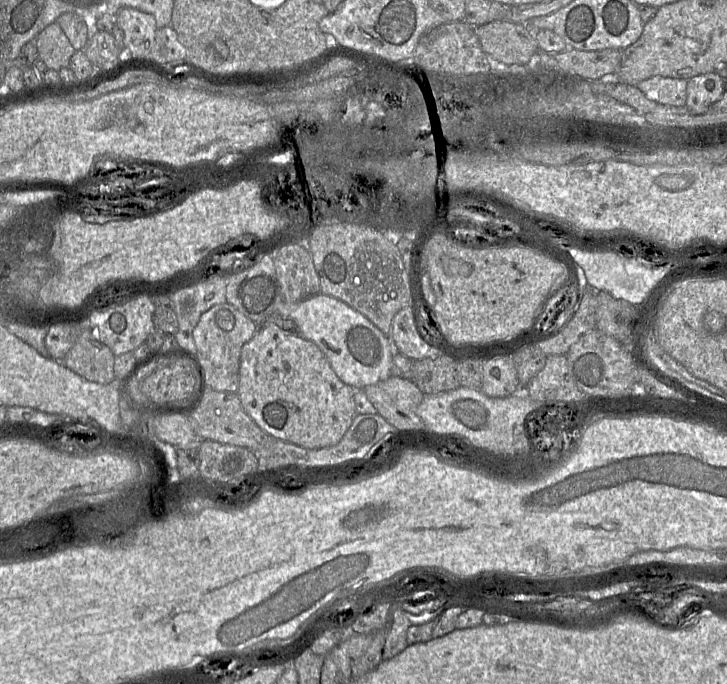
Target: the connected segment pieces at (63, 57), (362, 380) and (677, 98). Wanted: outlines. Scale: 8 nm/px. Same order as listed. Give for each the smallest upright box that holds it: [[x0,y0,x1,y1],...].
[[35,22,76,71],[289,295,394,389],[637,76,687,105]]

